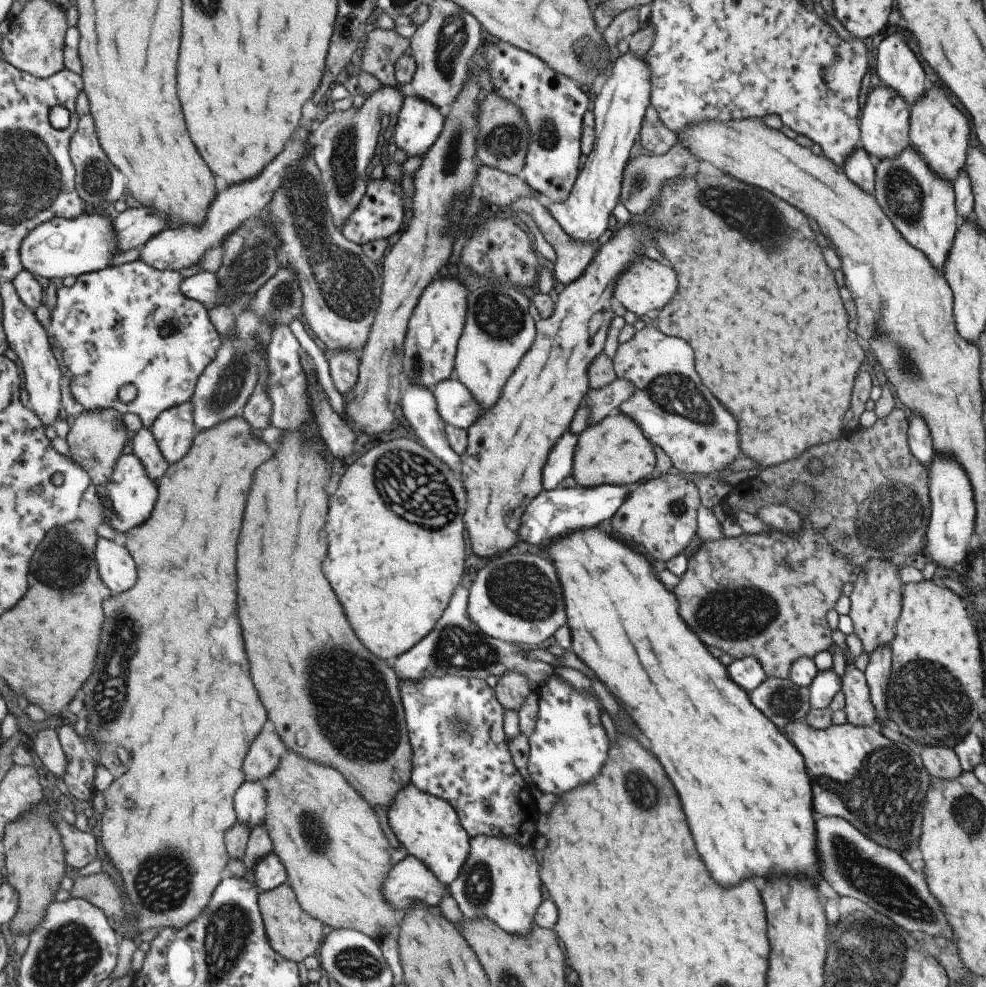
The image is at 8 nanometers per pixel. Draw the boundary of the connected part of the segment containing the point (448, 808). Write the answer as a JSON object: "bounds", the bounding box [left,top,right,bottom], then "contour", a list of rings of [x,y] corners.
{"bounds":[389,782,473,886],"contour":[[[411,782],[409,787],[399,792],[399,800],[391,804],[389,824],[397,834],[399,842],[403,842],[402,845],[408,854],[422,860],[441,882],[450,886],[462,874],[470,856],[473,840],[468,830],[463,828],[460,816],[450,802],[421,790]]]}

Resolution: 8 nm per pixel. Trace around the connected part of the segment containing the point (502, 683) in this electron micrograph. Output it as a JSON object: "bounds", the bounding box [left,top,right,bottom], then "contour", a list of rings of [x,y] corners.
{"bounds":[495,670,533,711],"contour":[[[512,670],[504,677],[499,677],[499,682],[495,686],[498,699],[507,711],[521,710],[527,696],[533,691],[527,677],[520,672],[521,670]]]}

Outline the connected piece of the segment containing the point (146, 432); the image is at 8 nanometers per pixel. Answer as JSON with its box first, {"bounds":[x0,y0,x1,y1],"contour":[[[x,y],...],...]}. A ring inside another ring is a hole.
{"bounds":[129,426,171,482],"contour":[[[143,426],[135,432],[129,450],[143,461],[149,476],[155,482],[159,482],[166,475],[171,464],[162,453],[152,428]]]}

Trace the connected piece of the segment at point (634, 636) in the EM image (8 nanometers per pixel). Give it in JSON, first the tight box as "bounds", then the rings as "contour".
{"bounds":[549,526,817,888],"contour":[[[599,526],[575,530],[575,532],[569,532],[569,536],[565,534],[565,536],[557,538],[549,546],[549,558],[555,560],[555,568],[559,568],[559,576],[563,576],[563,596],[567,596],[567,628],[571,630],[570,650],[573,650],[573,654],[585,666],[589,666],[595,672],[595,676],[615,696],[615,700],[621,704],[621,708],[627,712],[627,716],[635,722],[635,726],[641,730],[641,734],[649,740],[651,754],[659,760],[663,770],[669,774],[669,780],[679,794],[681,808],[683,808],[683,814],[685,814],[689,830],[691,830],[691,838],[693,838],[695,848],[697,848],[701,860],[705,862],[705,868],[711,874],[711,878],[719,886],[729,888],[747,876],[765,878],[765,876],[773,876],[773,874],[797,874],[797,872],[805,874],[805,876],[813,876],[813,872],[809,868],[813,868],[817,862],[817,858],[815,858],[815,824],[813,824],[813,816],[811,816],[813,814],[811,812],[811,786],[805,776],[803,757],[795,750],[782,730],[767,720],[749,702],[747,694],[727,678],[725,666],[717,658],[713,658],[707,652],[707,648],[695,638],[695,634],[687,628],[687,624],[683,624],[683,620],[677,614],[675,596],[655,578],[651,564],[641,554],[637,554],[635,550],[631,550],[629,546],[619,542],[615,536],[607,534]]]}

